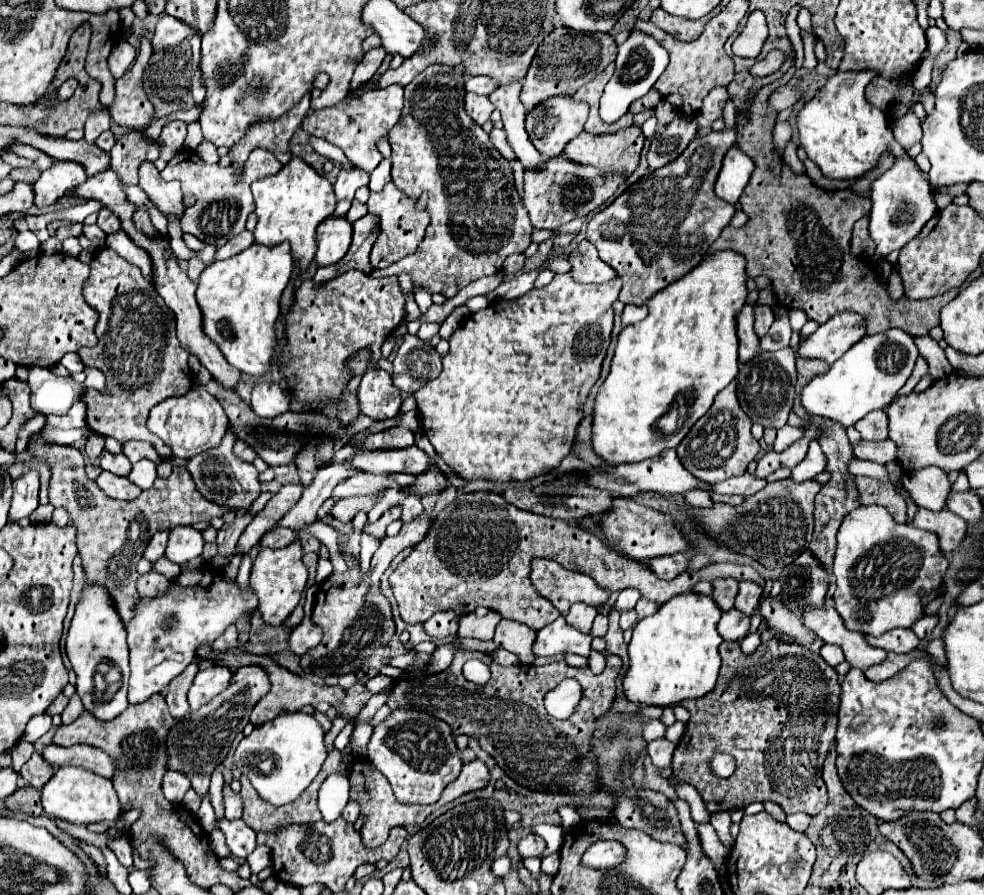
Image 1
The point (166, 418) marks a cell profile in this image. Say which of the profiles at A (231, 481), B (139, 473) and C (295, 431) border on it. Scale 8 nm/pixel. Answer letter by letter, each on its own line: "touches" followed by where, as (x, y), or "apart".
A: touches (210, 448)
B: apart
C: touches (219, 404)

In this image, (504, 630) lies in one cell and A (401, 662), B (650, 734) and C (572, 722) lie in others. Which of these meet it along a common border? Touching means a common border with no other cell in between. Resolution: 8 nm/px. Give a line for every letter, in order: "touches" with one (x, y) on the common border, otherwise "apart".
A: apart
B: apart
C: touches (525, 663)

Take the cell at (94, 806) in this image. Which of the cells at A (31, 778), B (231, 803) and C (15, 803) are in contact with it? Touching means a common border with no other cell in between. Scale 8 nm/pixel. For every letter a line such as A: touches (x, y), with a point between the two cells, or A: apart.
A: touches (47, 781)
B: apart
C: touches (41, 802)

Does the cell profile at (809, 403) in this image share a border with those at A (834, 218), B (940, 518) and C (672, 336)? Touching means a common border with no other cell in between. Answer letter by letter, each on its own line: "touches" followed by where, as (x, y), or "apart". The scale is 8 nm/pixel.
A: touches (892, 328)
B: apart
C: apart

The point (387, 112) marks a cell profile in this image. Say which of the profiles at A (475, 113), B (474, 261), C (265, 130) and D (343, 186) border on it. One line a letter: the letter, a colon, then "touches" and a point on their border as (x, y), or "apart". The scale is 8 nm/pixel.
A: apart
B: touches (399, 115)
C: touches (305, 117)
D: touches (362, 169)

